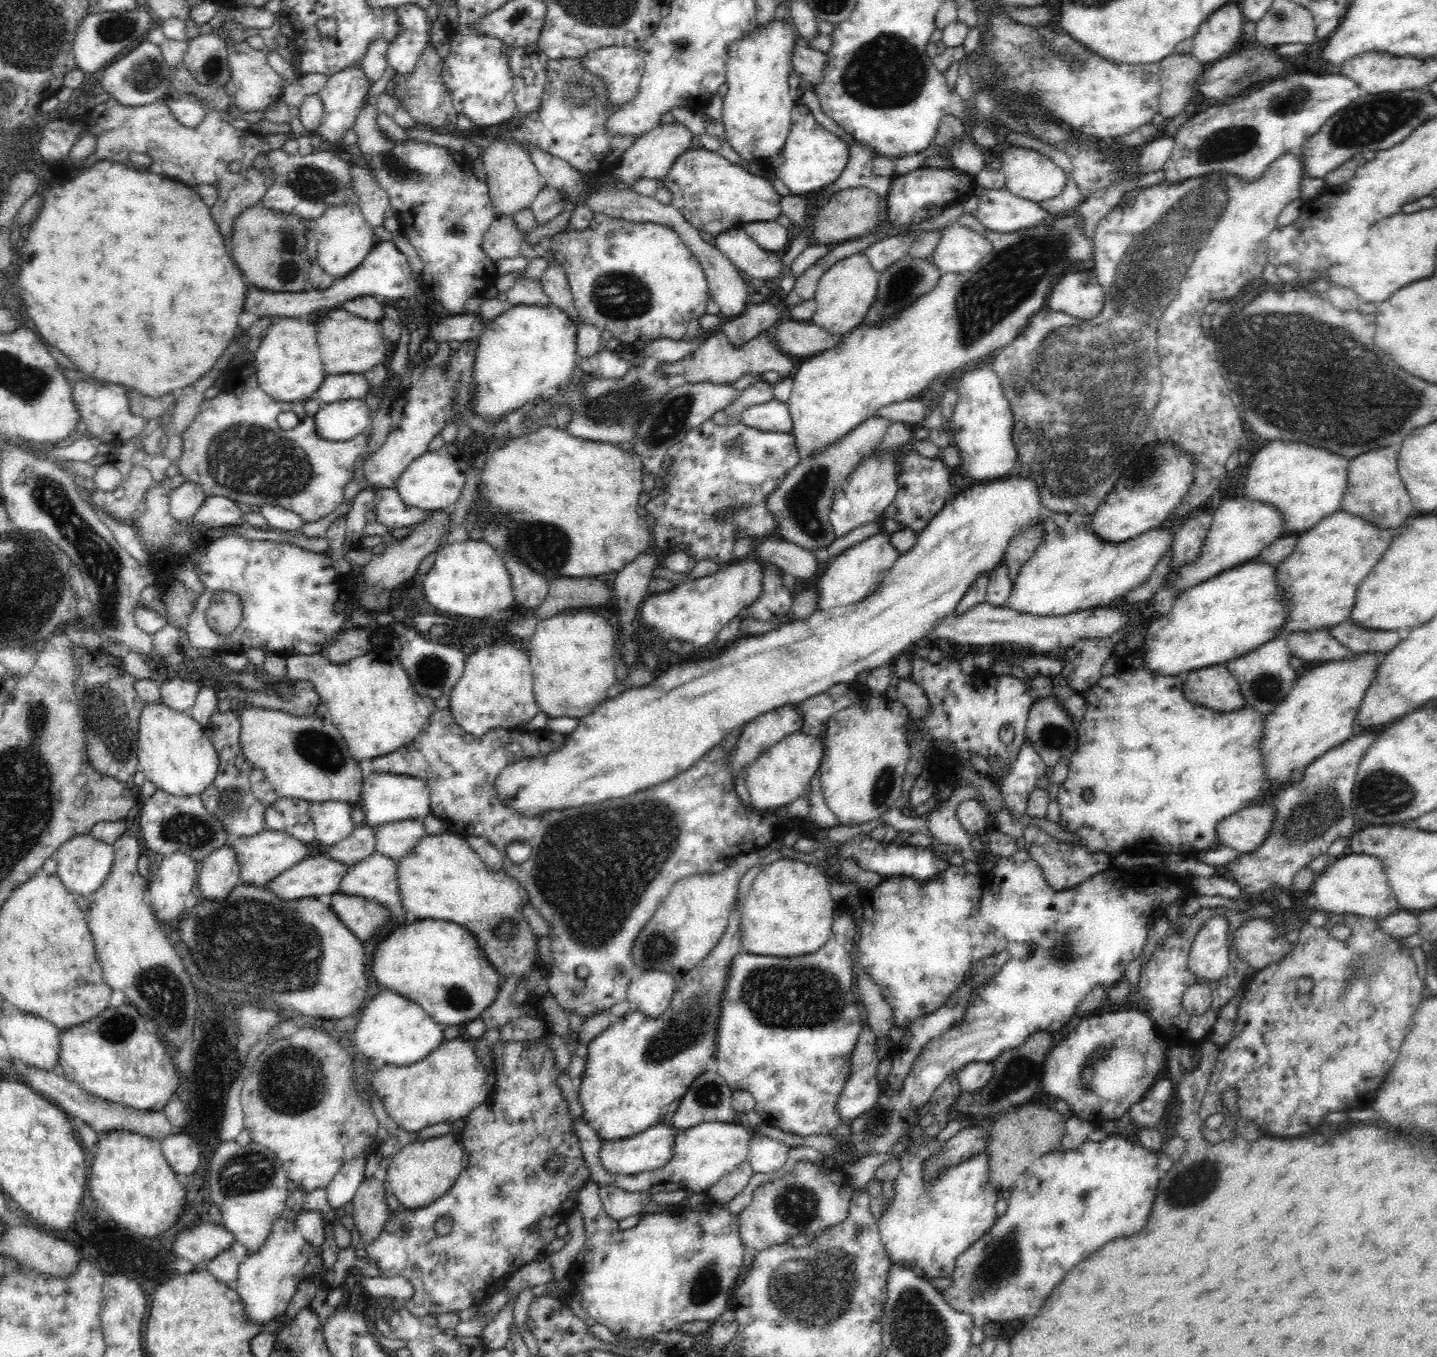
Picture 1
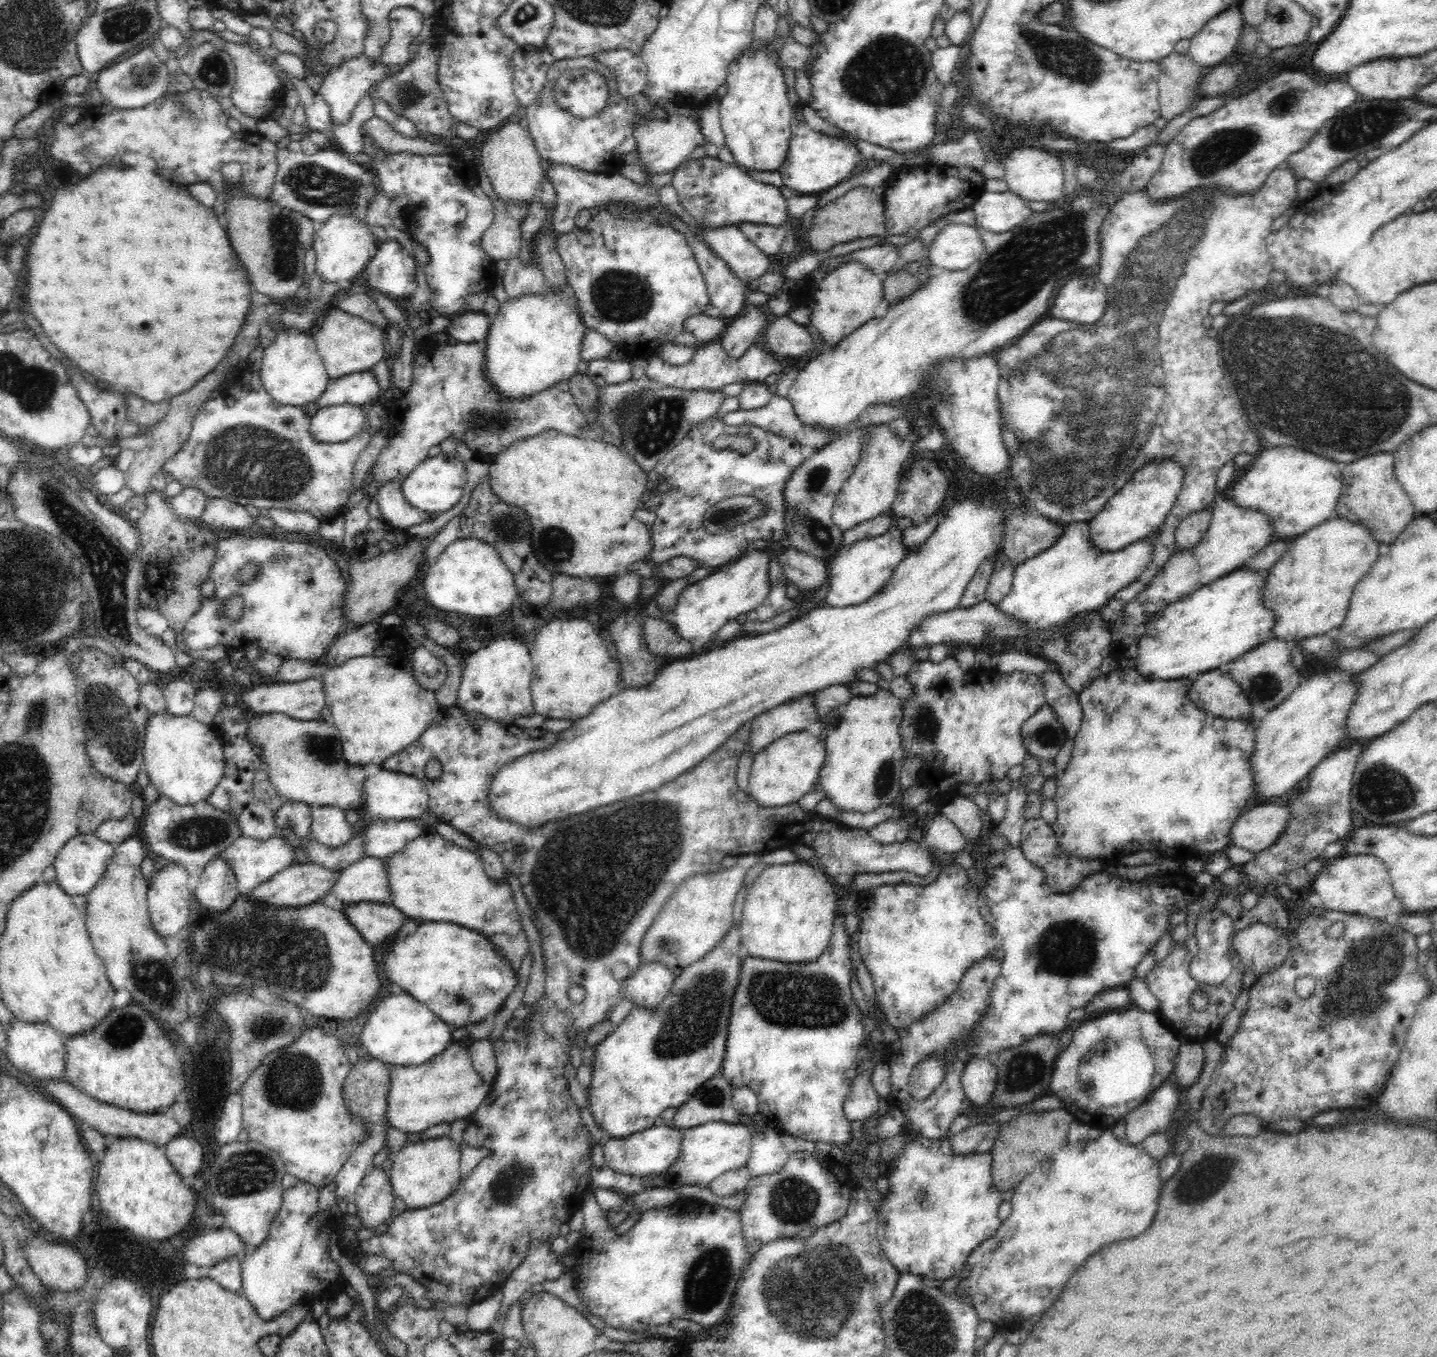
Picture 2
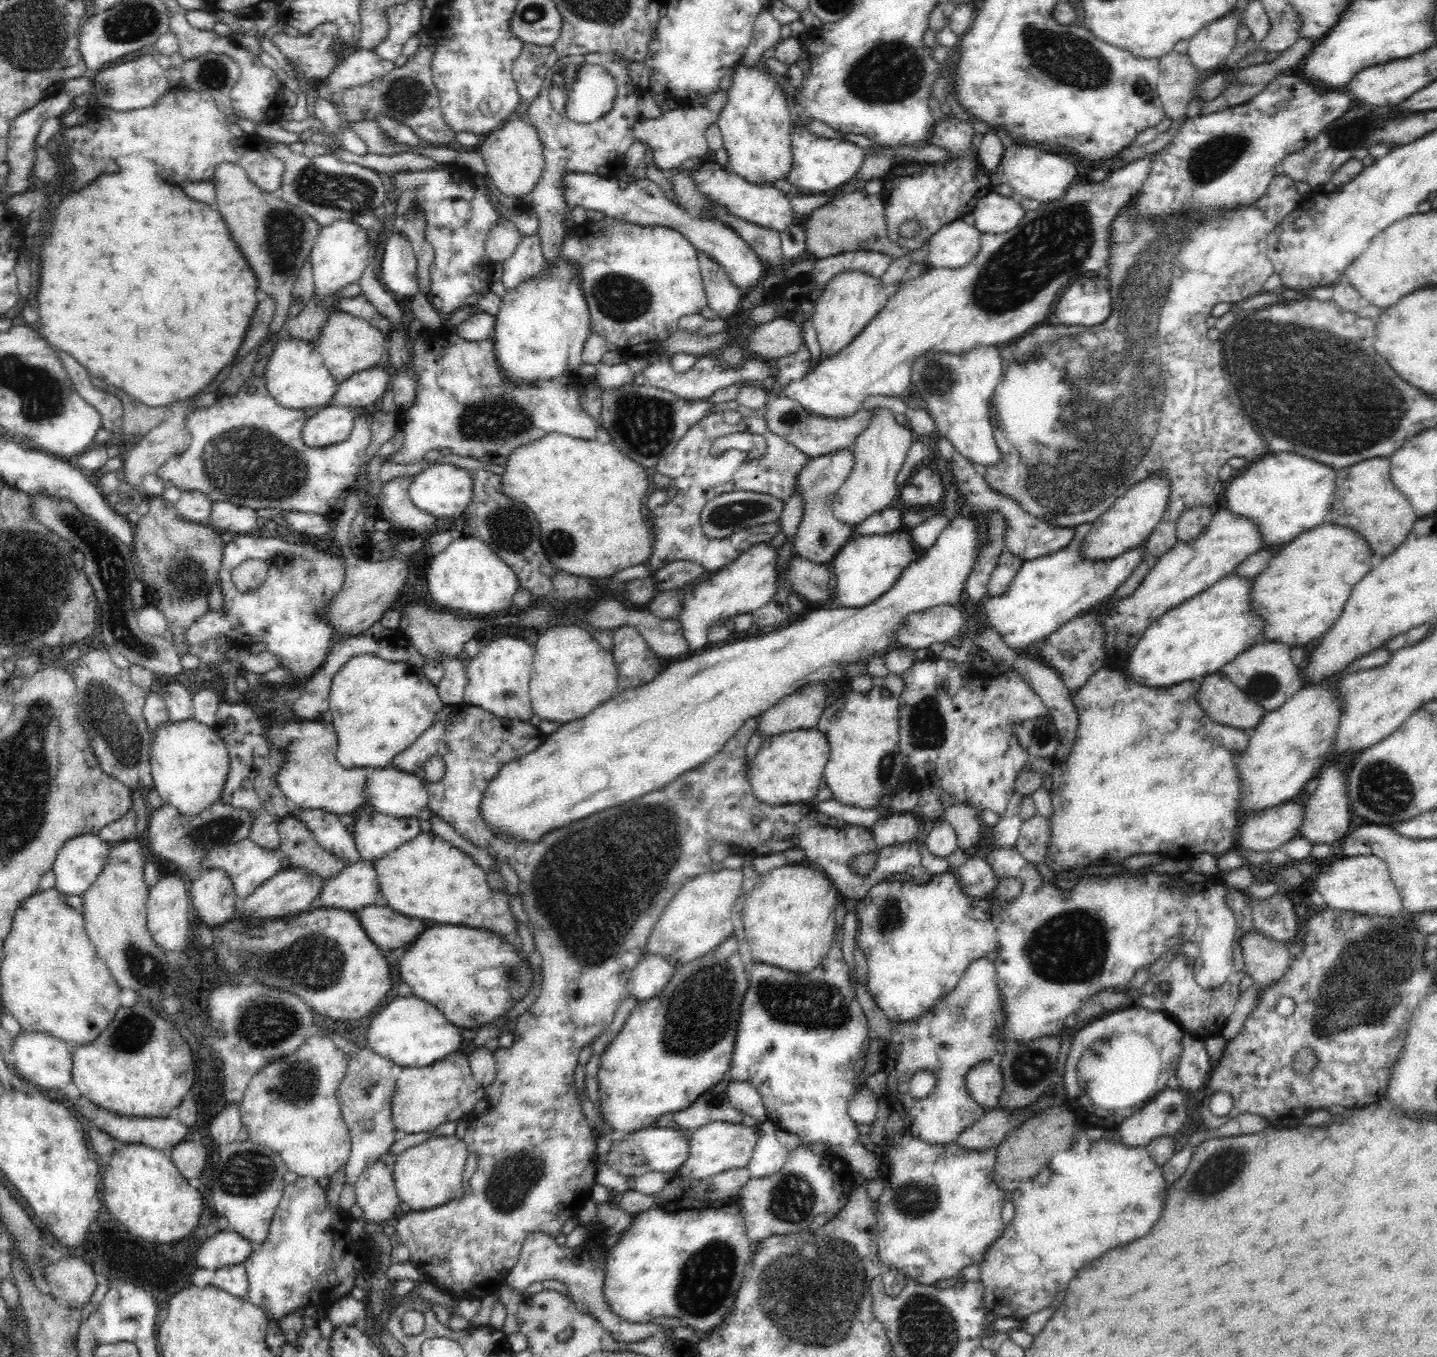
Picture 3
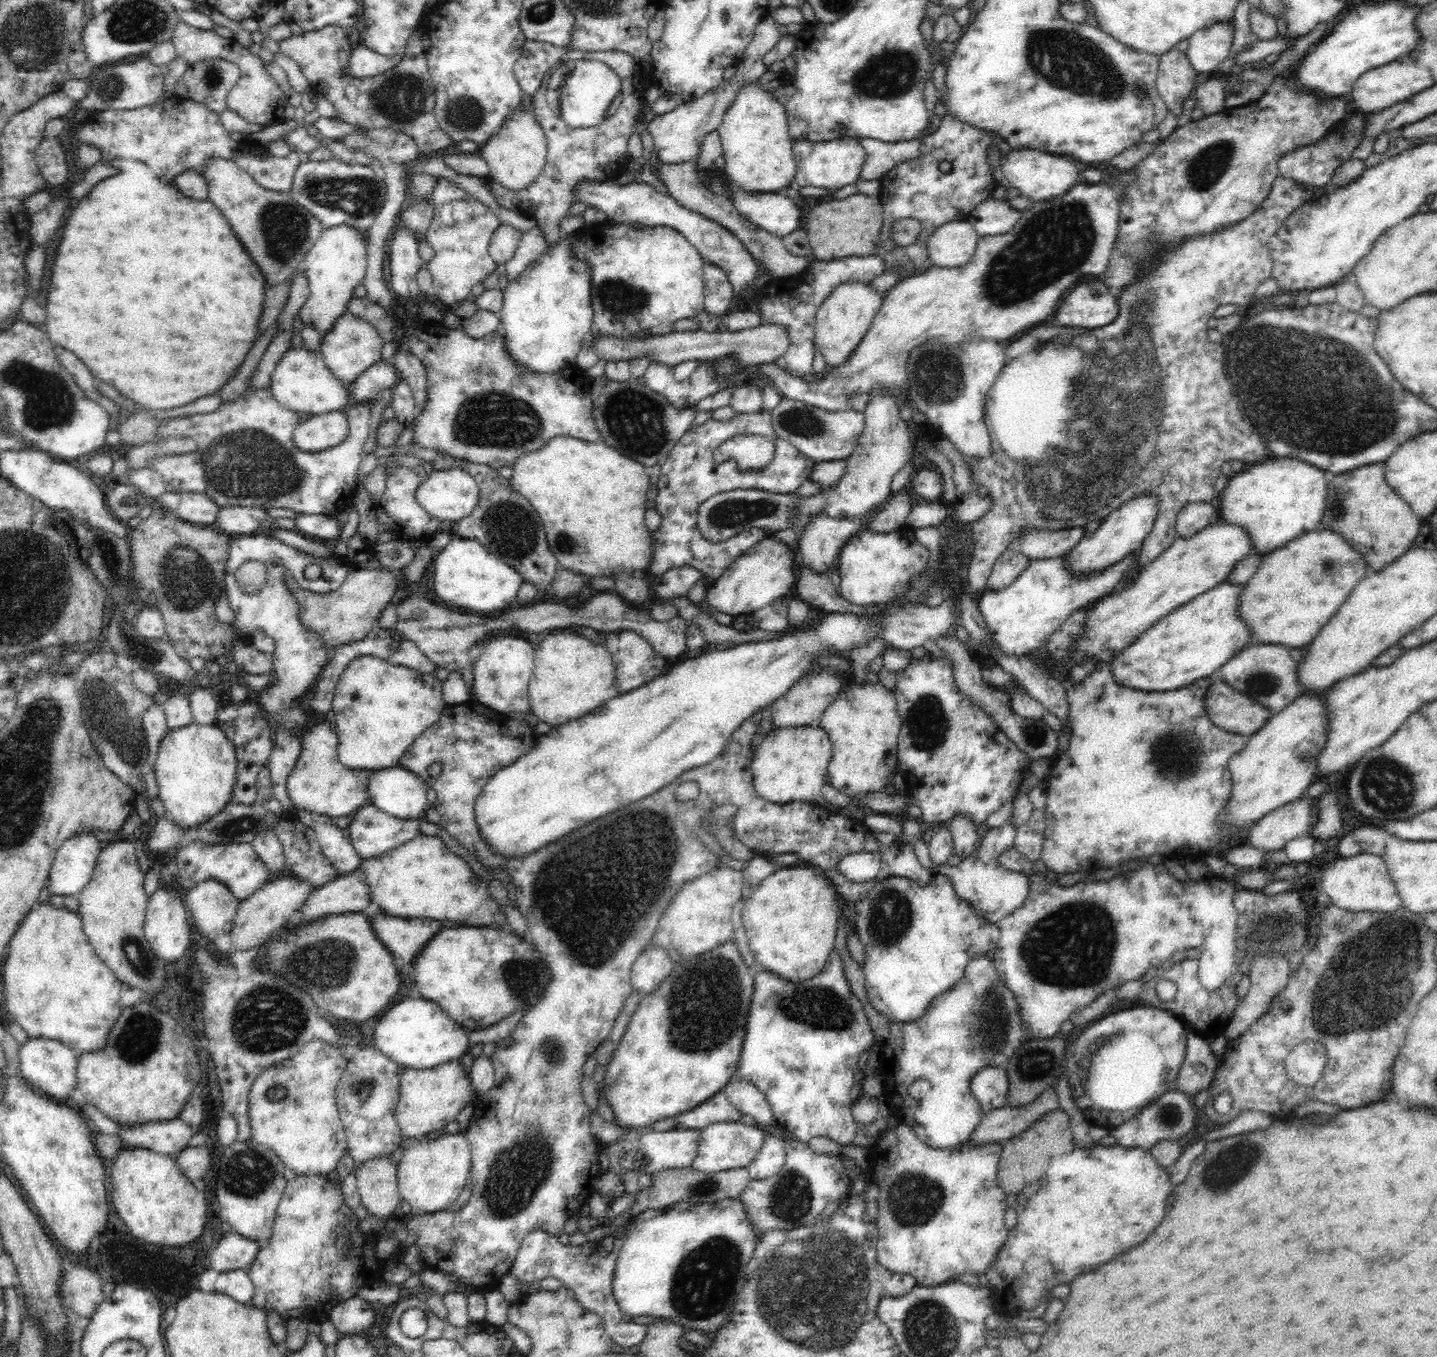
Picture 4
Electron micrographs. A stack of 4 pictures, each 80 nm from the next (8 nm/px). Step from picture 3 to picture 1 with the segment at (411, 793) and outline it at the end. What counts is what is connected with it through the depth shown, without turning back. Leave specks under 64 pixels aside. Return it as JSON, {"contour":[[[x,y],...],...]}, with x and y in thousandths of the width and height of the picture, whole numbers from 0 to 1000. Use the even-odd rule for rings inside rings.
{"contour":[[[259,569],[253,576],[250,594],[254,598],[254,607],[258,609],[283,604],[295,604],[301,600],[300,581],[296,575],[289,572]]]}

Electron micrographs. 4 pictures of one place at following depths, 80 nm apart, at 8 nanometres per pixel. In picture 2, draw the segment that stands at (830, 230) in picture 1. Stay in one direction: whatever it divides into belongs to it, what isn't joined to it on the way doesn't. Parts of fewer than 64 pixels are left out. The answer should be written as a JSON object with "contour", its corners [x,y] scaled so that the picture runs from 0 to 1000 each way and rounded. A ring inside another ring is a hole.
{"contour":[[[597,136],[568,155],[564,169],[560,171],[561,180],[562,183],[575,184],[579,183],[580,180],[585,180],[585,178],[616,172],[617,169],[614,148],[610,144],[607,138]]]}

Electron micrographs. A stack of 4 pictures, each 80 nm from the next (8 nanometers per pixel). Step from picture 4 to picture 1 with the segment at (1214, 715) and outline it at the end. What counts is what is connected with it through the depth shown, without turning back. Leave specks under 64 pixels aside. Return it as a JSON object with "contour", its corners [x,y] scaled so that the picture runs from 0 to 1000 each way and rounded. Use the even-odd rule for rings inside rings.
{"contour":[[[845,489],[824,496],[823,511],[827,517],[852,525],[863,523],[867,520],[862,502],[852,489]]]}

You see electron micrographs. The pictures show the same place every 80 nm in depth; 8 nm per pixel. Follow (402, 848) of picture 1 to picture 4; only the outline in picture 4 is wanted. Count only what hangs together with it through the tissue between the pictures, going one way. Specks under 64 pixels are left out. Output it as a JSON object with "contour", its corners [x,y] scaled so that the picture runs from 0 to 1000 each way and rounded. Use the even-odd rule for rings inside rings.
{"contour":[[[256,591],[245,600],[244,606],[241,609],[241,614],[249,631],[253,634],[264,632],[278,624],[279,622],[289,618],[289,616],[293,615],[292,606],[291,603],[283,603],[280,604],[271,601]]]}

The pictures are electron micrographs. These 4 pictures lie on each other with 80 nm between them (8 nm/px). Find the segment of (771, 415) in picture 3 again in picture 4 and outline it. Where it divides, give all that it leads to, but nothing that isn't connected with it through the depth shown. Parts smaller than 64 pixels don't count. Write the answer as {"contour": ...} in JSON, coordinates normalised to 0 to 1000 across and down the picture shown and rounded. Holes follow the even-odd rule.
{"contour":[[[545,293],[537,302],[536,310],[543,323],[548,324],[559,336],[569,340],[591,338],[602,315],[602,305],[594,301],[578,304]]]}

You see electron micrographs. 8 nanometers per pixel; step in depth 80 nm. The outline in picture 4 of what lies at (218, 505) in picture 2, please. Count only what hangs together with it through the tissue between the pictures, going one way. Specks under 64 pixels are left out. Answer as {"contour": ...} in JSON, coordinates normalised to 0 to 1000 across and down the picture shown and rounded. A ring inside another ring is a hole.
{"contour":[[[152,373],[149,388],[161,394],[176,394],[189,387],[185,375],[168,373]]]}

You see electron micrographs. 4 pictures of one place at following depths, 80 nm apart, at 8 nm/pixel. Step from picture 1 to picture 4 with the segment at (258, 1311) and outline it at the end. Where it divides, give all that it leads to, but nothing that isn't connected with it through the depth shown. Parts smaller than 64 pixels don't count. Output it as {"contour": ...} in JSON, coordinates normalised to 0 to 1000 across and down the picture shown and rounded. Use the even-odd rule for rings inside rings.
{"contour":[[[206,866],[200,870],[192,891],[186,918],[178,923],[172,934],[177,948],[175,961],[185,967],[192,966],[198,972],[203,964],[211,964],[214,973],[224,975],[229,973],[230,965],[234,961],[245,957],[252,948],[260,948],[267,942],[269,930],[262,926],[262,912],[250,908],[249,901],[245,891],[239,887],[238,877],[232,866]]]}

